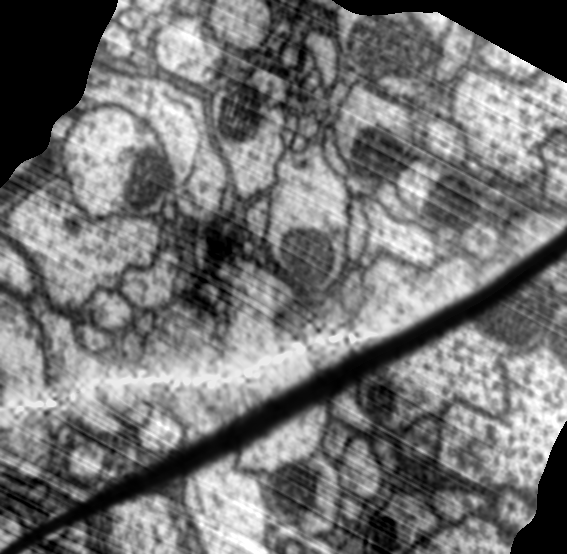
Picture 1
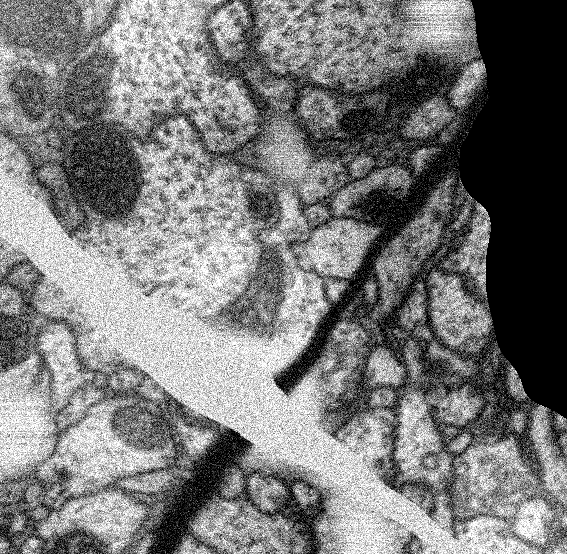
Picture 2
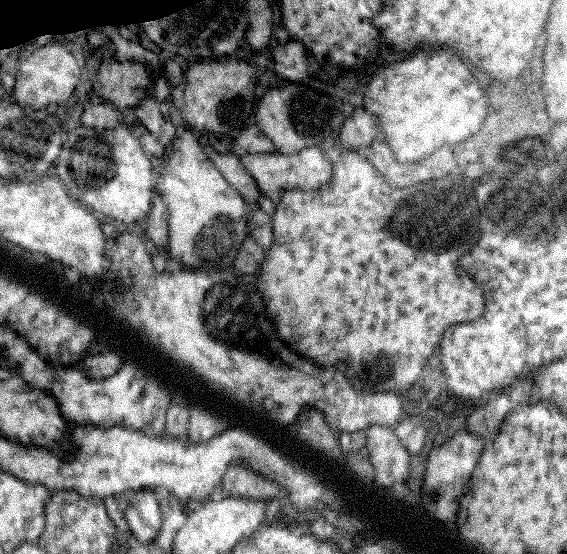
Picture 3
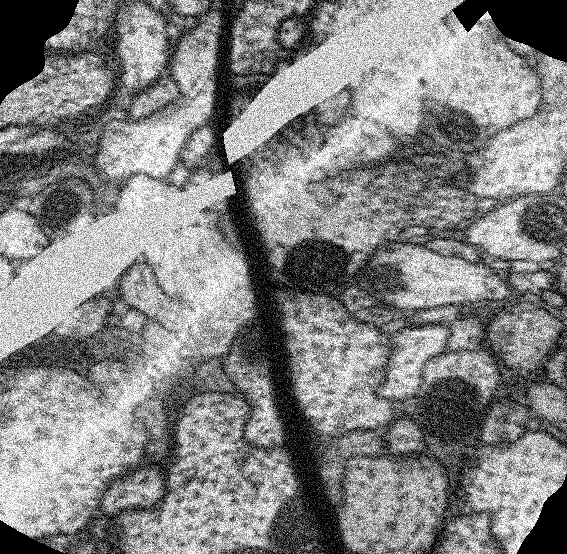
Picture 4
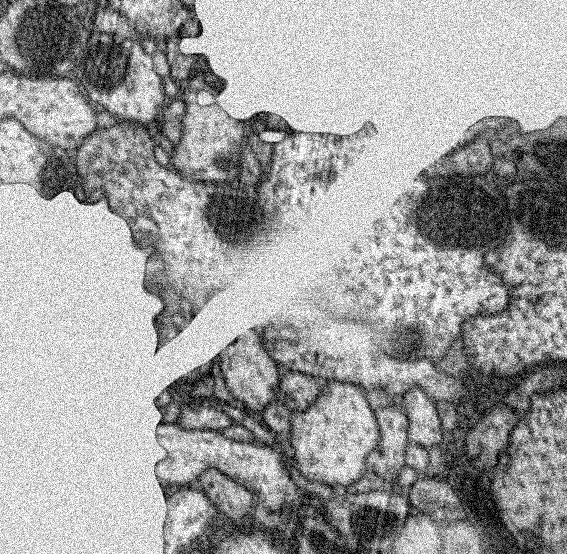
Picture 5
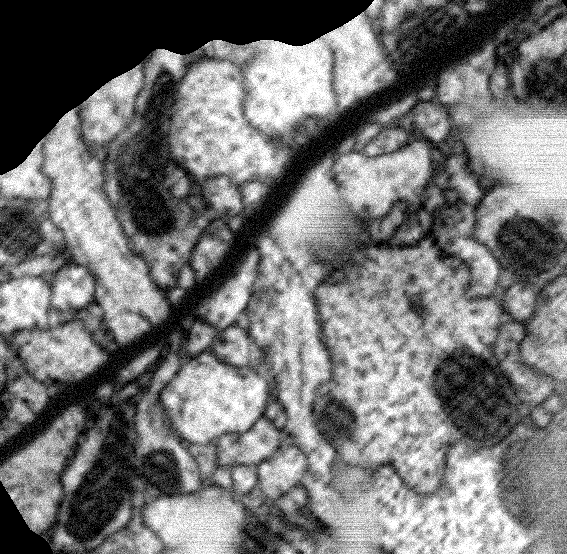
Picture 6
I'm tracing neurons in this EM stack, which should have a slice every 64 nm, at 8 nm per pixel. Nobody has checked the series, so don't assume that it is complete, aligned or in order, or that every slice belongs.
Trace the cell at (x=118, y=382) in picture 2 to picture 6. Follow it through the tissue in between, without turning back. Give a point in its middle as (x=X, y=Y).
(x=410, y=235)

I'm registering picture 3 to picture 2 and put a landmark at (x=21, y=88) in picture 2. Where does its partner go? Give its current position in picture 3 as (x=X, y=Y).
(x=530, y=142)

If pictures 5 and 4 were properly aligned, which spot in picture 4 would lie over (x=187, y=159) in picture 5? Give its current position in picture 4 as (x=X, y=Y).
(x=407, y=250)

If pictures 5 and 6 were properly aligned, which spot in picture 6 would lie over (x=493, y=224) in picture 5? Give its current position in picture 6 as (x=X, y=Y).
(x=489, y=434)

